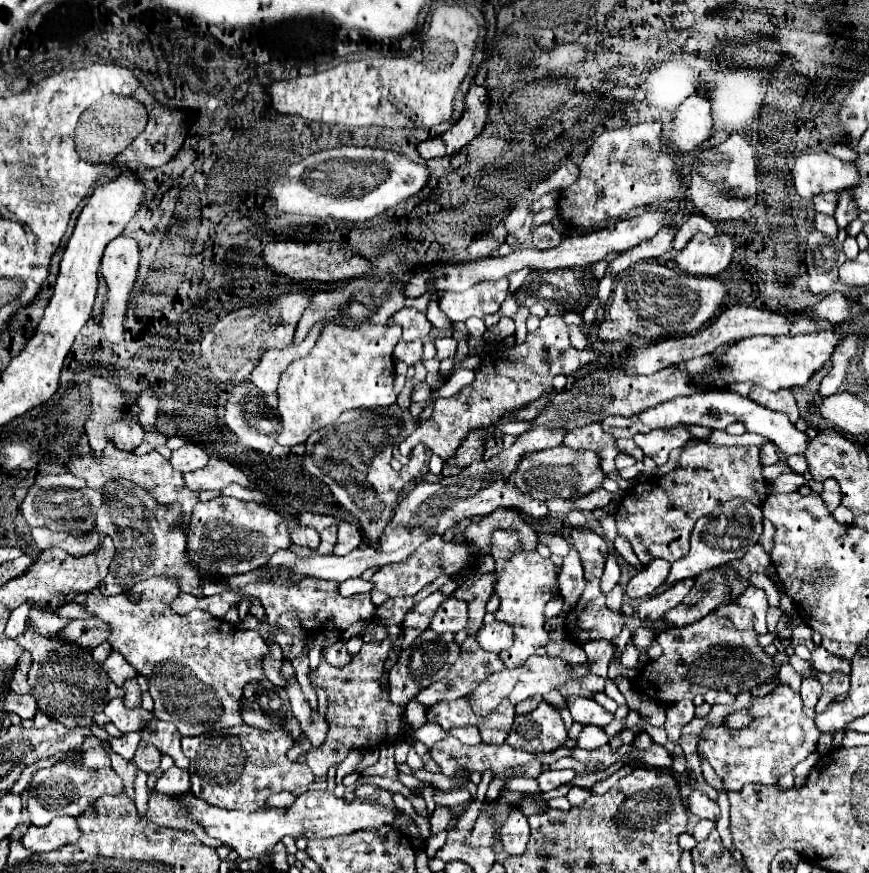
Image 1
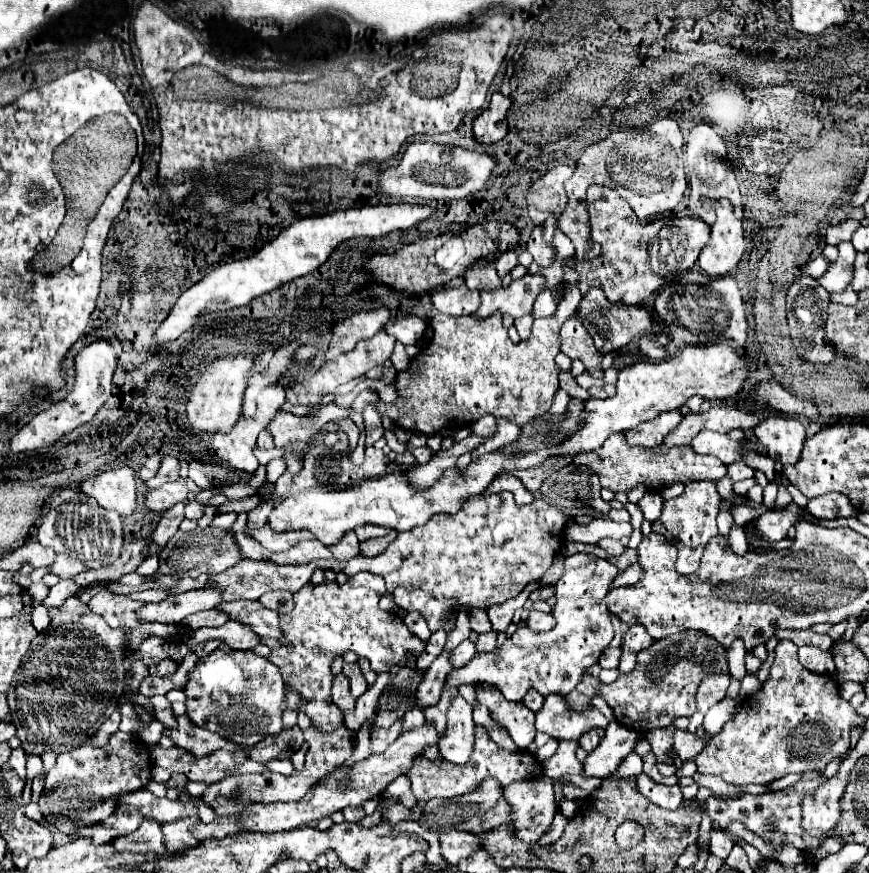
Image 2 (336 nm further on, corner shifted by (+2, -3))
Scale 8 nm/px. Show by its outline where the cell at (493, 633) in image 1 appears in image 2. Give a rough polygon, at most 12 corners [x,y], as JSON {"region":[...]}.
{"region":[[466,639],[450,653],[452,665],[464,667],[474,659],[476,649]]}

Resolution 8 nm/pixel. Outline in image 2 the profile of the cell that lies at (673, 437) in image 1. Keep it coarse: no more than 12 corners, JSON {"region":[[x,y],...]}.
{"region":[[702,431],[690,445],[724,465],[742,461],[740,451],[760,451],[750,439]]}

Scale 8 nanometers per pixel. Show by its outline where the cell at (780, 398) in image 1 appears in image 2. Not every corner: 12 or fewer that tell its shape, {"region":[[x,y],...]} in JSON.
{"region":[[766,417],[754,427],[766,455],[782,465],[800,459],[806,427]]}

